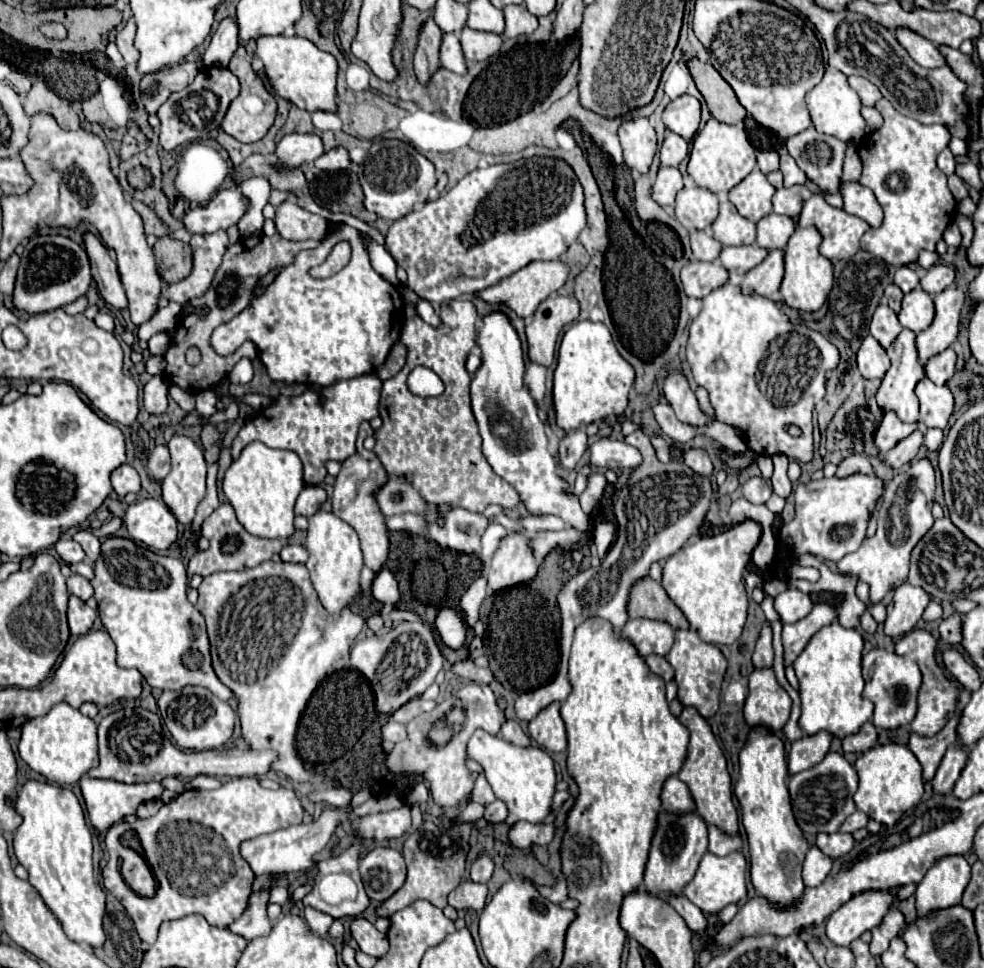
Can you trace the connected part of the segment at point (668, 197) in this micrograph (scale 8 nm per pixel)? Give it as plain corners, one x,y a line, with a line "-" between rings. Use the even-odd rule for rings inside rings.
659,167
657,181
653,185
653,199
659,205
675,205
677,191
683,189
683,175
677,167

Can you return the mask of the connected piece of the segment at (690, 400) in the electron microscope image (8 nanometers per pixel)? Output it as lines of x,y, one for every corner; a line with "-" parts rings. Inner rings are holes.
671,373
665,379
663,393
665,393
665,399
673,407
679,421
683,421
687,425
693,425
693,427
703,427
703,425
713,423
713,417
699,407
697,399
695,399
695,393
689,387
683,373

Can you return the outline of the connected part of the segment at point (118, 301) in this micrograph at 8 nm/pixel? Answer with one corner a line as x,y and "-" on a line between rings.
91,231
83,233
83,243
85,243
85,251
89,255
91,273
93,273
93,279
97,283
97,289
99,289
101,297
109,305
113,305
115,309
125,309
127,307
127,297
125,297
125,291
123,291
121,281
119,281
117,265
109,257
107,247

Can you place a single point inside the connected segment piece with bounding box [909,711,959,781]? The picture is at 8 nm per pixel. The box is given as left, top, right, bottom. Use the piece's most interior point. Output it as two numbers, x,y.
929,750

